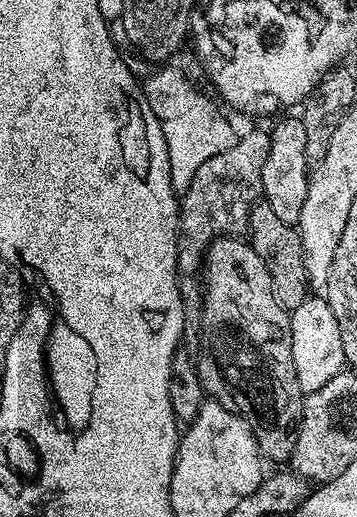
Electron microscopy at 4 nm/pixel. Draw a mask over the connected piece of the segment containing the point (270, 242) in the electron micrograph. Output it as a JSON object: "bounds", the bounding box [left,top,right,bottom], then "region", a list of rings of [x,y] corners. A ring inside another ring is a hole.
{"bounds":[248,200,310,312],"region":[[[259,200],[250,213],[248,241],[256,256],[264,260],[264,268],[272,280],[272,296],[276,296],[276,304],[288,312],[294,311],[308,297],[310,290],[310,281],[304,272],[304,248],[297,229],[291,223],[280,220],[266,201]]]}

